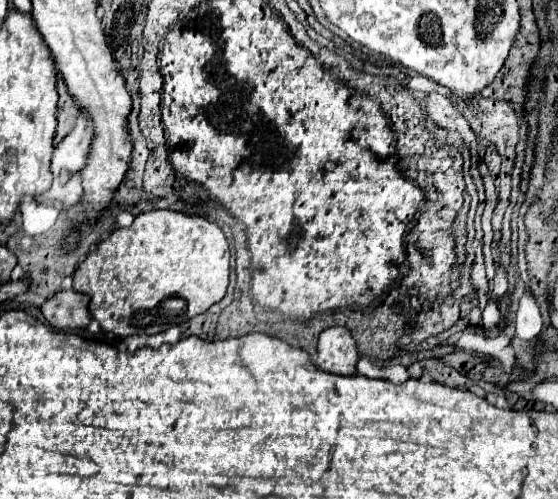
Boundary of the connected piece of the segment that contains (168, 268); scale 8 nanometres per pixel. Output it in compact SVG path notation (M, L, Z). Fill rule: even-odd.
M150 210L150 212L142 212L134 218L134 224L128 226L128 228L116 228L110 232L110 236L102 242L96 244L96 250L90 252L86 256L84 262L80 262L80 266L76 268L74 272L74 290L76 292L86 292L90 296L90 316L94 320L98 320L98 324L102 326L104 332L112 332L116 336L150 336L150 334L158 334L158 332L164 332L168 330L170 326L178 326L182 324L182 320L190 320L194 318L196 314L202 314L206 312L212 304L220 302L226 294L226 288L230 284L230 248L228 248L228 240L224 236L224 232L220 230L218 224L212 224L208 222L206 218L202 216L196 216L196 214L184 214L184 212L174 212L174 210Z

